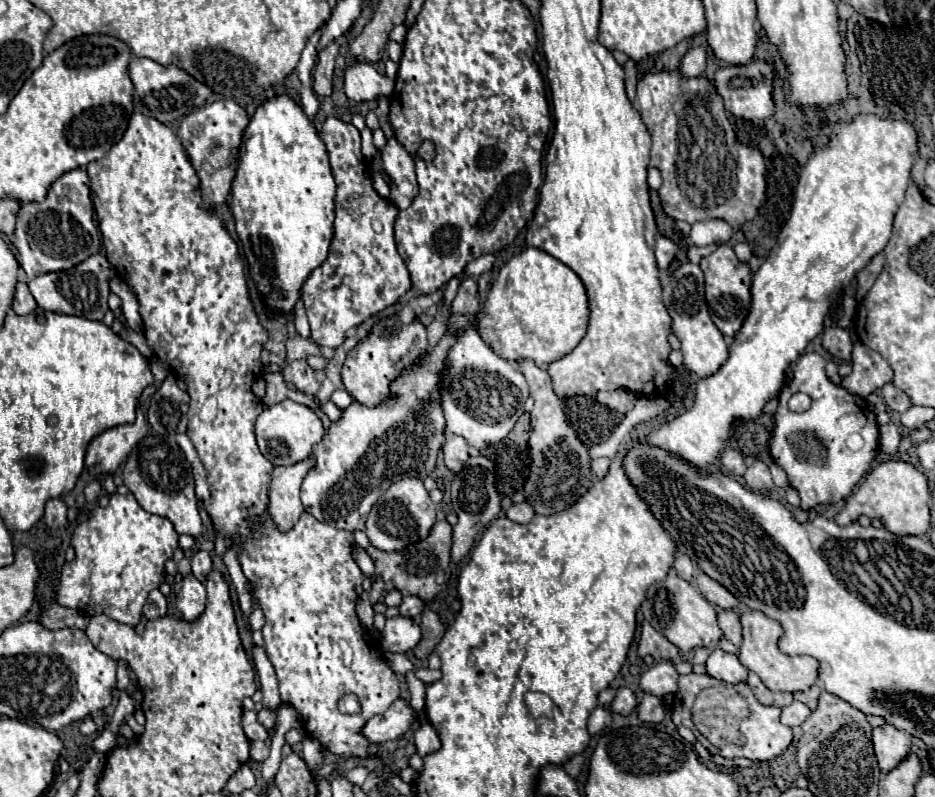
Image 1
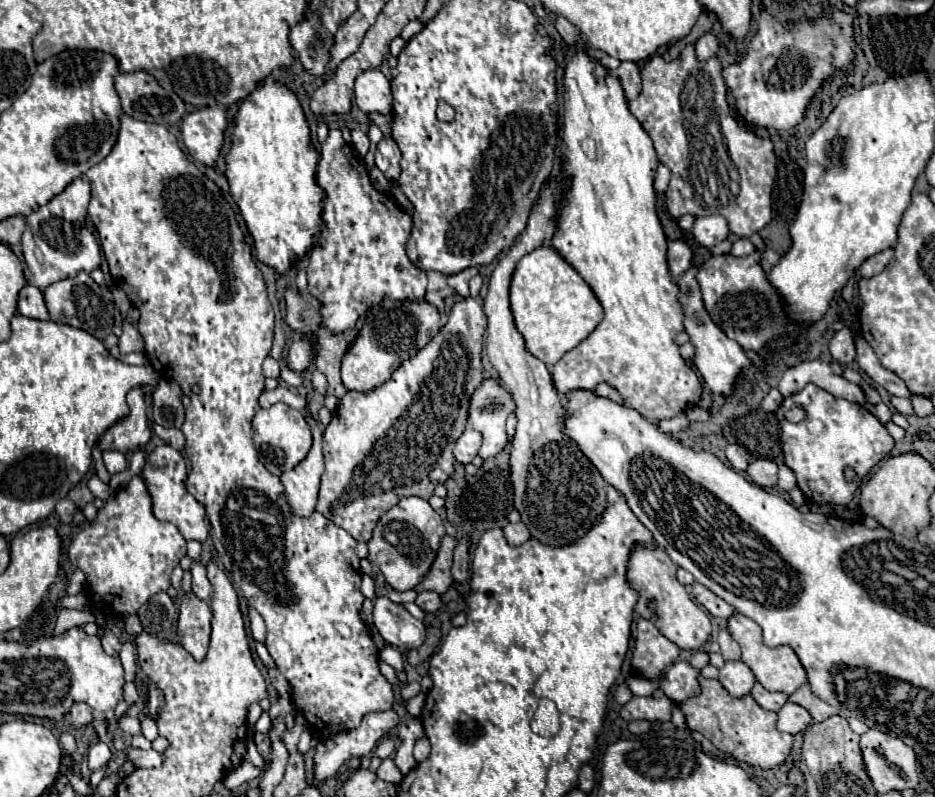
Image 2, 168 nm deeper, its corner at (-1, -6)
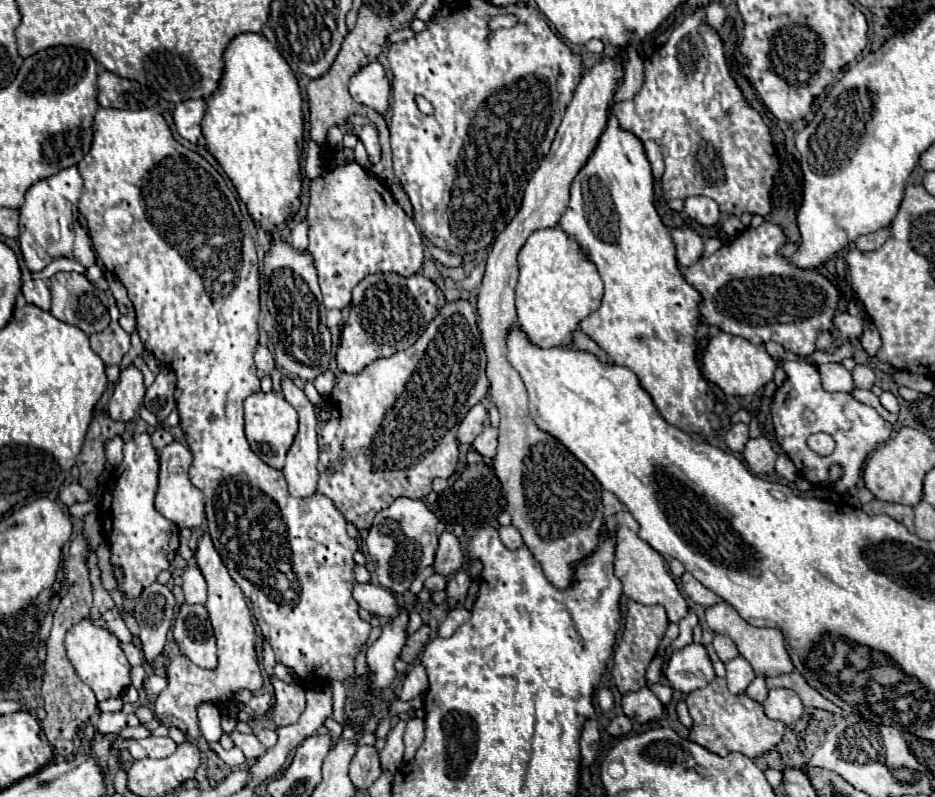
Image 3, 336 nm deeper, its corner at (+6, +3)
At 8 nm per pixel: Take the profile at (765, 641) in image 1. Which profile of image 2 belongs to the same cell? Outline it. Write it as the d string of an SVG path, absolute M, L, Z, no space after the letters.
M735 612L727 620L727 630L729 630L731 638L741 646L741 652L743 652L741 660L753 670L757 682L763 688L767 688L771 692L779 690L779 692L785 692L785 694L793 694L801 684L807 682L807 674L805 674L805 670L803 670L797 654L789 646L777 646L777 648L765 646L763 640L761 640L761 628L759 628L757 622L753 622L747 616Z

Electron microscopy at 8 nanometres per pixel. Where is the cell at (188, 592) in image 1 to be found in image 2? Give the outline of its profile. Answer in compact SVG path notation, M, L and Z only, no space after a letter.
M187 594L181 600L179 608L179 624L177 636L181 646L197 660L205 660L209 648L209 634L211 634L211 608L207 602L199 600L193 594Z

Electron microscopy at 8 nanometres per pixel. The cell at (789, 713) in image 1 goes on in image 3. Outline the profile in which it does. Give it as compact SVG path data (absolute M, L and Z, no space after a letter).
M772 689L768 693L768 699L762 705L764 705L764 711L770 719L782 721L786 725L796 723L804 711L802 701L790 689Z

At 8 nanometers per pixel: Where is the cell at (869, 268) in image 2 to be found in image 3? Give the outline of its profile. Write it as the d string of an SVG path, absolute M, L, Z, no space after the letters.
M880 229L880 231L876 231L876 233L858 237L858 241L854 243L854 247L856 247L858 251L862 251L862 253L876 251L876 249L880 249L880 247L886 243L888 237L890 237L890 231L888 231L888 229Z

